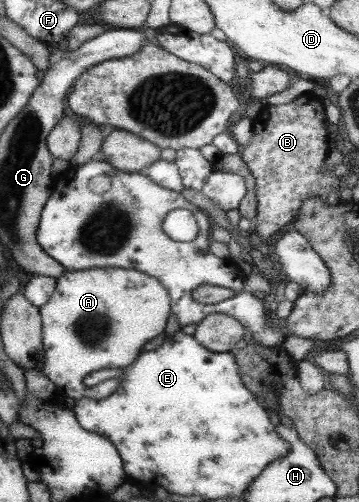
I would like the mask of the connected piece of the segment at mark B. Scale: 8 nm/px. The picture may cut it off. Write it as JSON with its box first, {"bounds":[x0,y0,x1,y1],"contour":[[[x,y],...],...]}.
{"bounds":[241,93,342,242],"contour":[[[317,93],[298,95],[287,104],[272,105],[263,108],[252,120],[251,139],[242,145],[241,157],[247,165],[249,173],[254,177],[256,185],[256,214],[252,227],[263,242],[267,237],[275,235],[283,225],[291,223],[306,197],[325,197],[330,191],[341,187],[342,179],[333,174],[321,172],[328,152],[326,117],[321,101],[315,101]]]}

